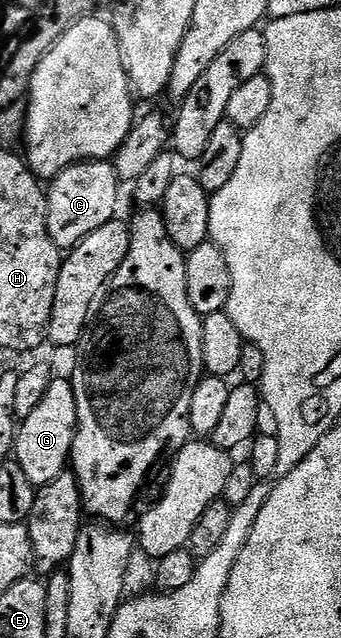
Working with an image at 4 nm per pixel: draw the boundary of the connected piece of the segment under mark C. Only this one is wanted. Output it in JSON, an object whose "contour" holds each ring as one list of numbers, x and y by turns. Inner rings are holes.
{"contour":[[84,160,67,166,46,187,47,231,60,251,70,252,89,232,97,232,101,224,116,217,121,183,114,165,107,160]]}

